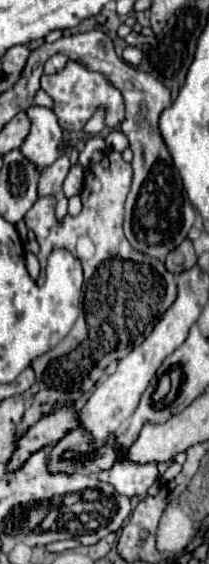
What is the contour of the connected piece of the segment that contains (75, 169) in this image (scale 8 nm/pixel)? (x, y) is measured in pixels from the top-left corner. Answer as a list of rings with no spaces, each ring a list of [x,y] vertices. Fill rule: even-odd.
[[[81,164],[71,166],[71,172],[67,174],[67,180],[65,180],[65,184],[63,184],[65,196],[67,196],[67,198],[77,196],[79,190],[81,190],[81,184],[83,184],[83,168],[81,168]]]

